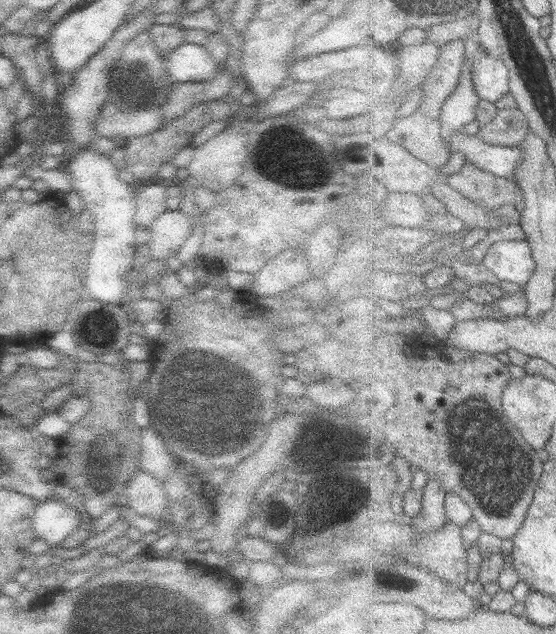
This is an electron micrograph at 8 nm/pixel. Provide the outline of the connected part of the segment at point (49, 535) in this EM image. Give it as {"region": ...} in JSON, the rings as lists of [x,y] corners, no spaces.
{"region":[[[52,496],[38,502],[31,516],[32,530],[51,547],[61,544],[76,529],[81,514],[69,504]]]}

